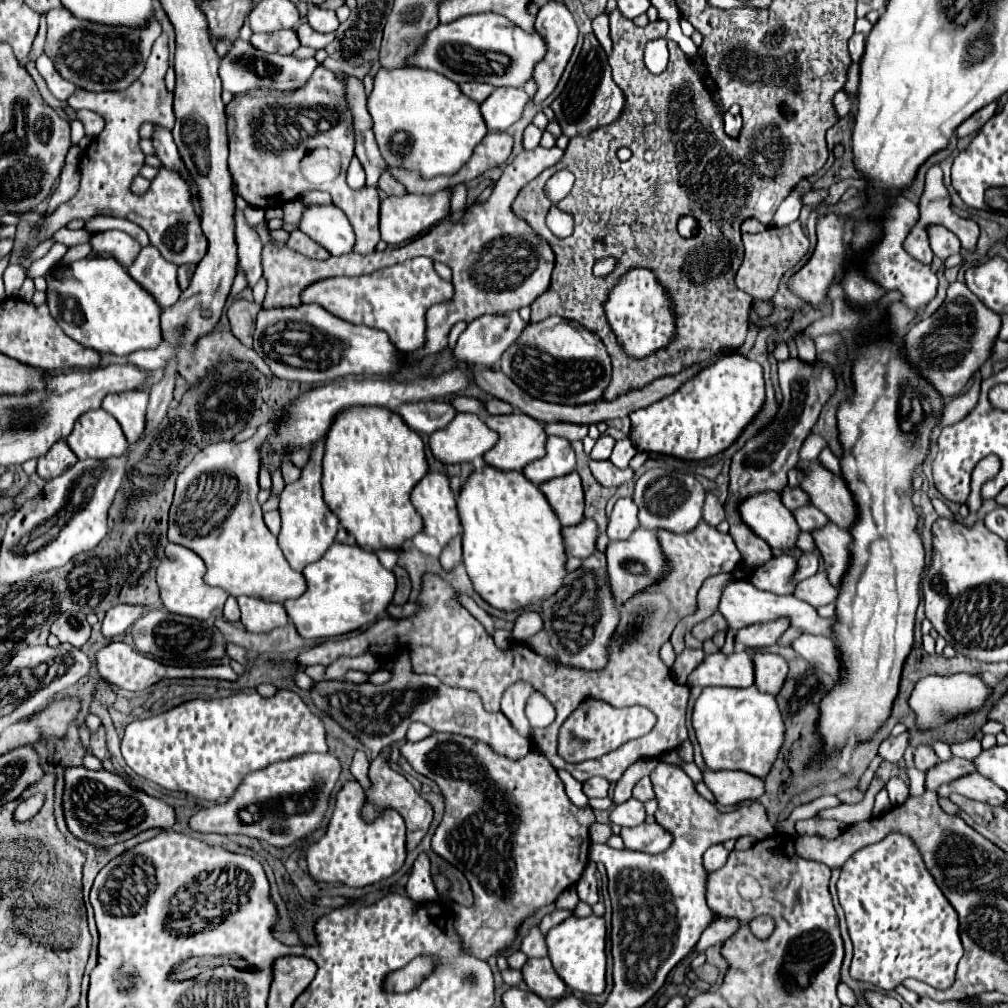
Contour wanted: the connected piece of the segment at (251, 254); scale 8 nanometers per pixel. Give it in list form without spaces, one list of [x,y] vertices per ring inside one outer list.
[[[236,208],[234,224],[236,224],[236,244],[238,244],[238,270],[244,272],[248,288],[254,288],[254,284],[262,276],[262,264],[260,264],[262,242],[258,238],[256,226],[250,226],[246,222],[244,212],[240,208]]]

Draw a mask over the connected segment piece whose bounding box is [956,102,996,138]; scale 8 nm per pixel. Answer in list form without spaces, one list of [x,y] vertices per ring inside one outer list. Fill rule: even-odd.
[[[996,102],[984,106],[982,110],[978,110],[976,114],[972,114],[966,122],[962,122],[962,124],[958,126],[956,136],[958,136],[958,138],[964,138],[964,136],[970,136],[970,134],[978,132],[978,130],[980,130],[980,128],[994,116],[994,112],[996,112]]]

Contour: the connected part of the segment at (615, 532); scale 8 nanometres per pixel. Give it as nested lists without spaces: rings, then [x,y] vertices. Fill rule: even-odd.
[[[618,498],[612,514],[608,516],[608,538],[626,540],[638,528],[638,508],[632,498]]]

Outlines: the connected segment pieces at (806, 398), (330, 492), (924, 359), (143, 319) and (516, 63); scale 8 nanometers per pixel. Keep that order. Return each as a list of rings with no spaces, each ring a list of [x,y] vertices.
[[[790,358],[786,362],[778,364],[778,380],[782,390],[782,402],[780,408],[766,428],[762,428],[756,436],[752,436],[734,456],[730,462],[730,488],[726,498],[726,520],[730,524],[730,536],[736,542],[736,548],[740,550],[744,562],[752,568],[768,562],[772,558],[772,548],[766,546],[762,538],[758,538],[748,526],[740,520],[738,504],[742,498],[748,498],[750,494],[756,494],[760,490],[774,490],[780,492],[782,486],[788,484],[786,472],[790,468],[798,466],[798,452],[806,436],[810,434],[812,426],[818,420],[818,414],[826,400],[836,390],[834,374],[824,364],[802,364],[798,358]]]
[[[348,408],[338,414],[326,434],[324,502],[362,548],[402,550],[406,540],[422,532],[422,518],[410,502],[410,492],[426,474],[422,438],[388,408]]]
[[[954,282],[948,286],[948,296],[944,304],[930,316],[920,320],[904,336],[908,348],[908,360],[918,366],[918,370],[934,384],[934,388],[944,396],[956,396],[966,386],[970,376],[982,368],[990,358],[994,340],[1000,332],[1000,316],[986,308],[976,294],[968,290],[966,284]]]
[[[88,256],[72,264],[56,266],[44,274],[46,302],[58,326],[82,346],[128,356],[136,350],[156,348],[162,342],[160,306],[138,286],[114,258]]]
[[[486,12],[470,14],[450,24],[438,24],[430,34],[426,34],[426,42],[422,42],[418,54],[414,54],[410,68],[430,68],[456,84],[486,82],[492,86],[522,88],[522,84],[530,80],[534,64],[540,62],[544,54],[546,44],[538,32],[526,34],[508,18]]]

